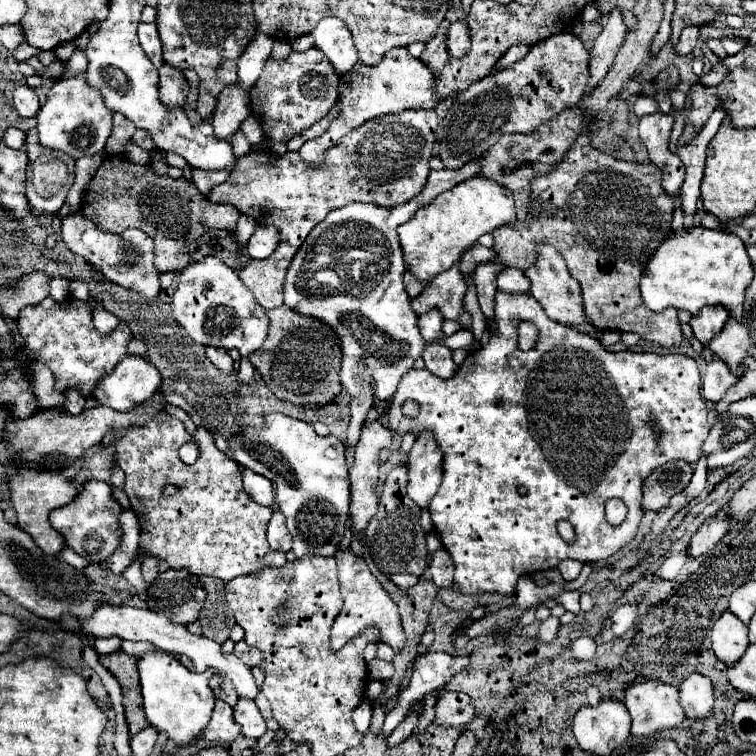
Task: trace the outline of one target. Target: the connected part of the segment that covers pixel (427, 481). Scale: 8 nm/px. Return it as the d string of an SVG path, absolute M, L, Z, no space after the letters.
M429 432L415 440L405 464L409 472L407 494L419 508L427 508L441 486L441 450Z

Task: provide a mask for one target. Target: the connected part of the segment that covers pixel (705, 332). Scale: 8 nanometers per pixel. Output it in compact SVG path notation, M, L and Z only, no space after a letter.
M705 308L705 312L701 312L701 316L693 316L689 324L693 328L695 338L705 346L721 332L727 320L729 312L725 312L725 308Z

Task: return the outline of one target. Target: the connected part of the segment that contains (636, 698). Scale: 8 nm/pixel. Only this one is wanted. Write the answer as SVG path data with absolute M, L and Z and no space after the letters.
M657 680L629 686L625 706L633 720L631 734L641 738L675 728L687 718L679 704L679 690Z

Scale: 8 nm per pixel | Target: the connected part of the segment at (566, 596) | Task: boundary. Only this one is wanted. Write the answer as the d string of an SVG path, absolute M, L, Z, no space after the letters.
M563 592L561 596L557 596L557 600L567 608L571 610L573 614L579 614L579 592Z

